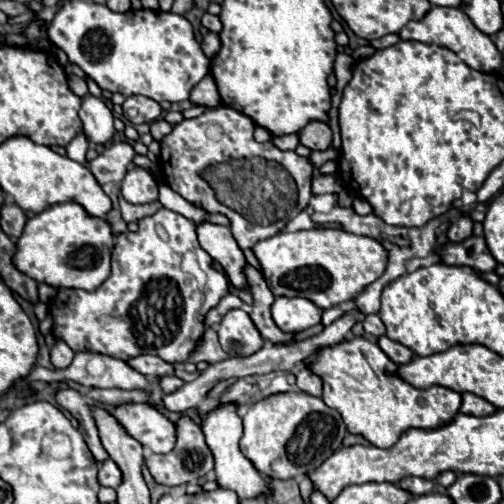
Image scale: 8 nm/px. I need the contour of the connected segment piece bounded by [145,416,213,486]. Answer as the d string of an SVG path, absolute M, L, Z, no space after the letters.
M181 416L177 422L177 444L175 450L169 454L149 454L147 468L159 484L165 486L185 486L191 480L203 478L209 470L213 470L213 454L205 442L203 430L187 416Z

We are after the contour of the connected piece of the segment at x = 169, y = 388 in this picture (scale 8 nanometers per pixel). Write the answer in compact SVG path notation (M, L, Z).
M163 376L163 378L161 378L161 388L163 388L165 394L171 394L173 390L181 388L183 384L185 384L185 382L183 382L181 378L177 378L177 376L167 376L167 378Z

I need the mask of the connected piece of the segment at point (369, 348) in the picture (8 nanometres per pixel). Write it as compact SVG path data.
M353 336L333 348L319 350L311 364L311 370L323 378L325 404L343 416L351 434L363 436L377 448L391 448L409 428L439 428L449 424L461 408L459 392L443 386L431 386L429 390L413 388L395 374L395 368L397 364L363 336Z

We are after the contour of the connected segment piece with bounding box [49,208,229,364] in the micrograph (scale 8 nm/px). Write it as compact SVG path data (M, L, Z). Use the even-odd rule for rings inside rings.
M161 208L153 216L145 216L143 220L139 220L137 226L139 228L135 232L127 230L115 236L111 276L95 292L69 290L69 288L57 290L57 296L49 306L49 312L53 316L53 336L57 340L67 342L75 352L97 352L119 360L129 360L141 354L155 354L171 364L187 362L189 356L201 344L201 338L207 330L205 314L213 306L217 306L217 302L229 292L229 282L225 274L211 268L213 260L199 246L195 224L185 216ZM189 250L197 254L201 268L207 272L207 286L203 292L199 290L197 280L181 270L181 258Z

